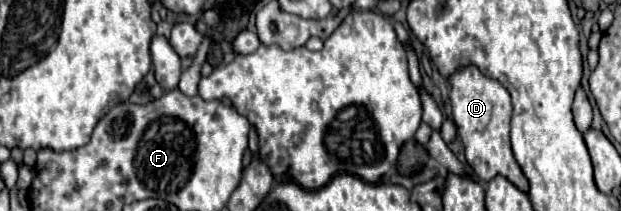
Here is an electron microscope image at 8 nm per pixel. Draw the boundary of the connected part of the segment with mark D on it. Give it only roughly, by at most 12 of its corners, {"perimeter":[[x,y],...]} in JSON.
{"perimeter":[[467,66],[449,78],[467,164],[479,180],[529,180],[510,142],[511,98]]}

